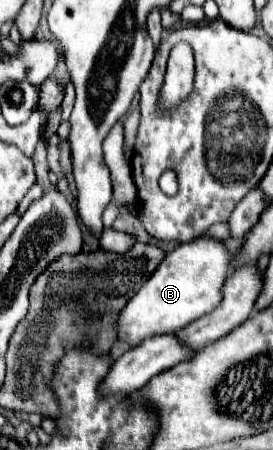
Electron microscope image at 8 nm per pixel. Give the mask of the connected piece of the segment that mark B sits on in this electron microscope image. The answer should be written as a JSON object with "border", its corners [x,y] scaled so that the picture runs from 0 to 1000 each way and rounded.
{"border":[[[725,527],[696,540],[667,540],[637,558],[608,562],[579,598],[549,611],[549,624],[505,642],[505,651],[432,691],[425,749],[476,771],[513,767],[527,753],[637,740],[681,727],[696,713],[777,691],[806,669],[806,638],[842,602],[842,562],[806,536]]]}

